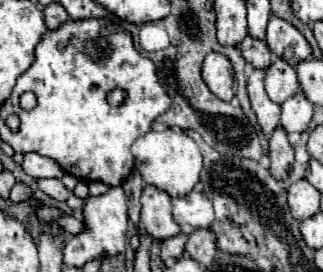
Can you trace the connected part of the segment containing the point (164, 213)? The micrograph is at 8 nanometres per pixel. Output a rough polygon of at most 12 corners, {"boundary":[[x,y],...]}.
{"boundary":[[141,193],[139,229],[157,241],[179,235],[171,197]]}

